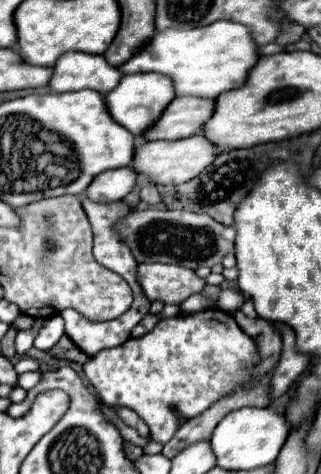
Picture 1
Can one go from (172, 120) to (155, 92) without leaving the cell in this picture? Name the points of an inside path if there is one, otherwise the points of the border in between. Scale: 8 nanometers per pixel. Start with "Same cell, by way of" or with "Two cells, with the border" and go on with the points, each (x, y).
Two cells, with the border (141, 138), (143, 133), (149, 127), (152, 127), (152, 124), (163, 115), (163, 111), (168, 107), (168, 104), (171, 104), (175, 97)

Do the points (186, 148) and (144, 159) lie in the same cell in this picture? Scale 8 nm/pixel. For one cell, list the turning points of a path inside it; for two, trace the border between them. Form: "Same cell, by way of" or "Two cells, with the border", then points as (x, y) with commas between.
Same cell, by way of (165, 152)

